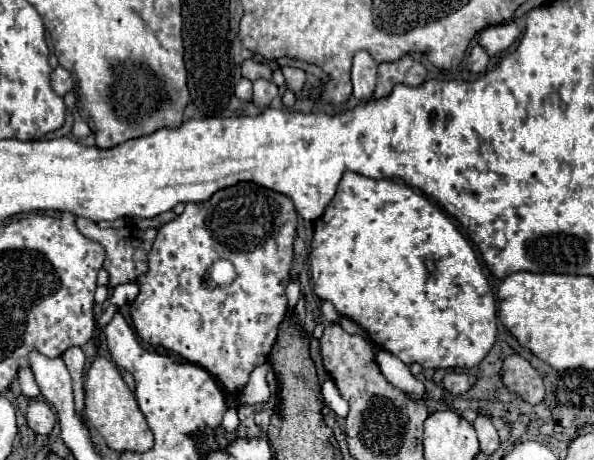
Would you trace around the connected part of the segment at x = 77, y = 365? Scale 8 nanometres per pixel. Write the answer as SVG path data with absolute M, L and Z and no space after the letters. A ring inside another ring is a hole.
M71 346L63 352L63 360L71 372L73 378L73 392L75 392L75 410L77 416L87 424L85 416L83 416L83 368L85 368L85 354L81 348Z

